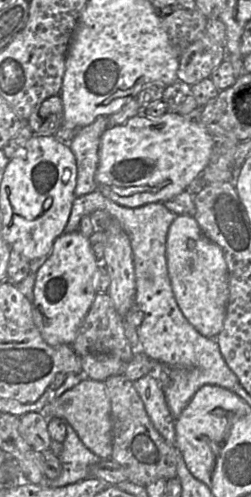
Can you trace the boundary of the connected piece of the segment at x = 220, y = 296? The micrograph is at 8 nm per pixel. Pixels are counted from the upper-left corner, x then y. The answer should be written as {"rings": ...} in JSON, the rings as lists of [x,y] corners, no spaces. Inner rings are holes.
{"rings":[[[177,215],[168,231],[166,258],[172,290],[183,315],[201,335],[216,339],[229,300],[228,267],[222,249],[203,233],[193,216]]]}

